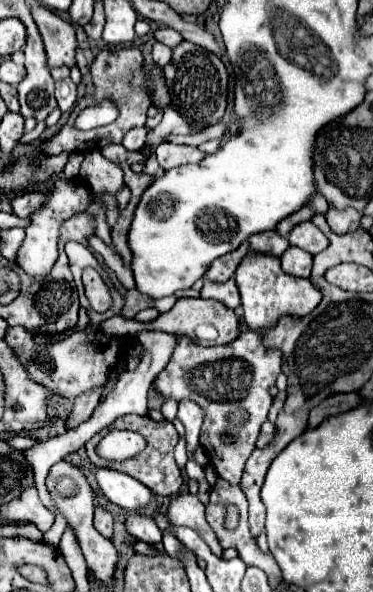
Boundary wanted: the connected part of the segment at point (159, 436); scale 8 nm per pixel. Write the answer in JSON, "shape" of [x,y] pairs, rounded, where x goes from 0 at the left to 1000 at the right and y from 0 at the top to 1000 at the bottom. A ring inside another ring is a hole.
{"shape":[[[332,701],[332,704],[316,704],[298,721],[273,725],[268,731],[257,731],[247,742],[231,748],[231,765],[241,772],[241,779],[257,785],[257,789],[295,789],[295,792],[311,792],[311,796],[327,796],[327,799],[343,799],[354,802],[359,809],[370,809],[375,816],[386,816],[408,833],[418,836],[477,836],[483,833],[483,823],[488,823],[488,802],[483,802],[483,792],[466,779],[466,752],[477,748],[477,731],[466,725],[461,715],[450,711],[434,711],[434,715],[418,715],[408,711],[402,704],[375,704],[375,701]],[[298,725],[338,725],[343,728],[362,728],[375,731],[386,742],[391,742],[391,755],[386,762],[375,762],[370,769],[338,775],[338,779],[284,779],[273,772],[263,772],[257,765],[257,752],[263,752],[268,742],[290,731]]]}

